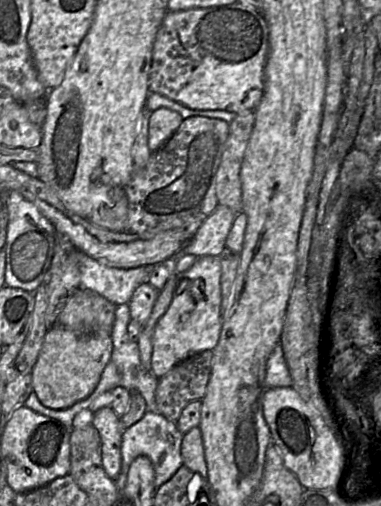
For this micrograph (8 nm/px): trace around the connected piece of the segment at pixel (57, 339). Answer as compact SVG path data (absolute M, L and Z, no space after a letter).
M65 327L50 328L31 373L33 393L49 409L70 408L94 392L104 369L111 361L112 350L112 338L108 332L83 335Z

